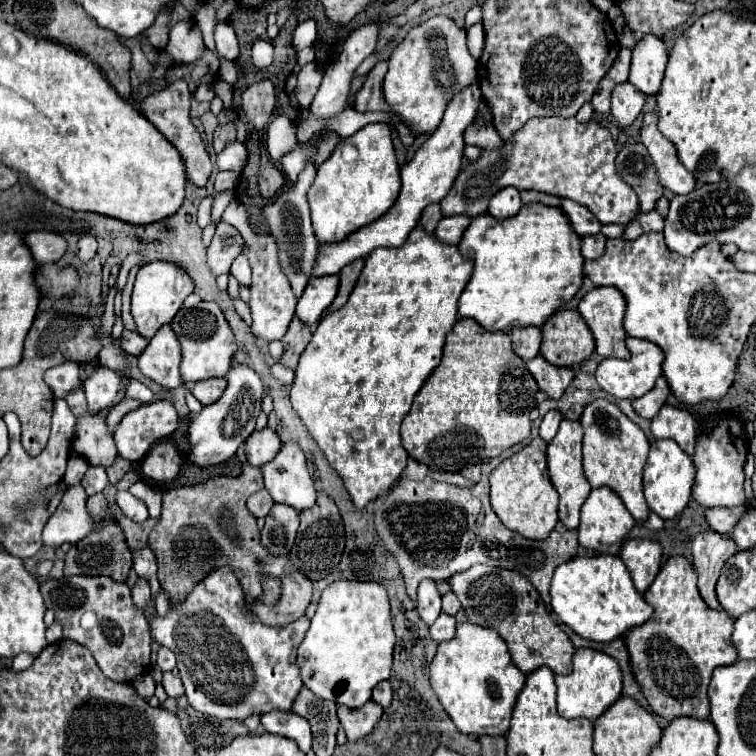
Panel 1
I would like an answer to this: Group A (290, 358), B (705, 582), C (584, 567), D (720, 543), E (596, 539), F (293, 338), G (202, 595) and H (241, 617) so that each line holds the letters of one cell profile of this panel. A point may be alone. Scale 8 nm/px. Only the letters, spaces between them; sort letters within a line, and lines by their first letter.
A F
B D
C
E
G H

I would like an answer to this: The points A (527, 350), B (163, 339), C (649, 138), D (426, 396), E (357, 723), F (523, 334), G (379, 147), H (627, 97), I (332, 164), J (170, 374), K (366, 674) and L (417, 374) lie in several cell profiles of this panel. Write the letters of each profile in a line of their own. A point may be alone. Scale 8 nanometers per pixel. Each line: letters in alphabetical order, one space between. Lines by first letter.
A F
B J
C
D
E
G I
H
K
L

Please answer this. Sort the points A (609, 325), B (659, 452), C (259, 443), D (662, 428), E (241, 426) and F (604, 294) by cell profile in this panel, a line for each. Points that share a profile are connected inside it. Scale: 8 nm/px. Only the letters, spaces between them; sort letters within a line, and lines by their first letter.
A F
B
C
D
E

